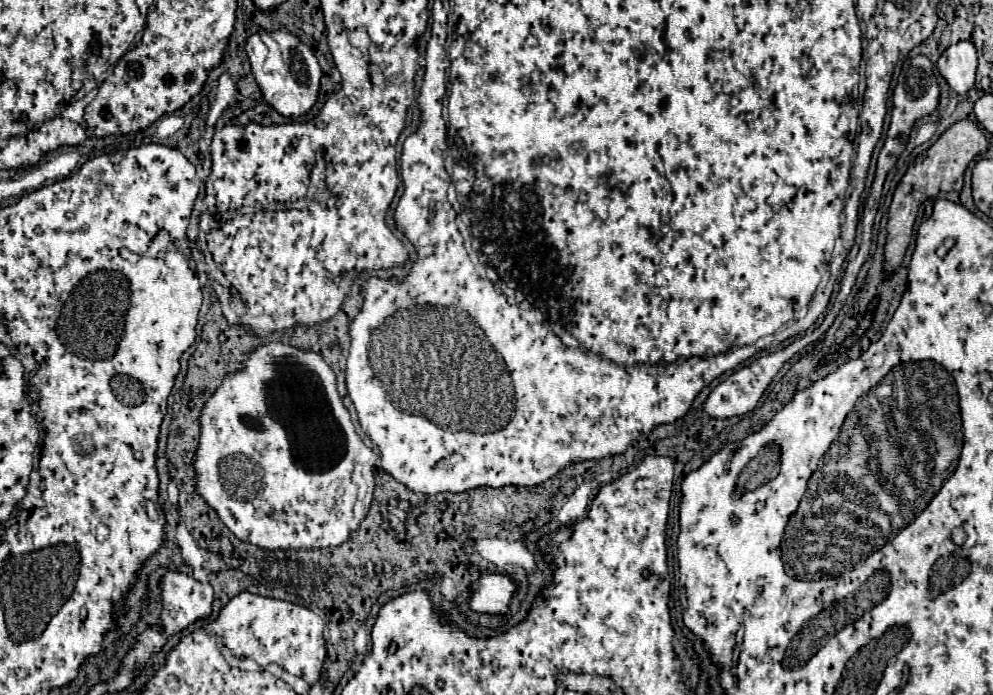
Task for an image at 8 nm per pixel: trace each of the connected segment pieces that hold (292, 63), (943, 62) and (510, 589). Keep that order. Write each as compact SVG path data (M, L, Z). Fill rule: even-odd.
M286 27L272 31L272 37L276 39L280 53L282 53L282 61L284 61L284 69L264 69L264 63L268 59L268 47L264 45L264 41L260 39L260 33L254 33L248 37L246 41L246 53L252 65L252 73L256 77L258 87L264 93L264 99L282 115L286 117L298 117L302 113L306 113L318 99L318 91L320 91L320 77L322 77L322 69L318 65L318 59L312 51L312 47L308 47L306 43L302 43L298 39L298 35L294 35L292 31L288 31Z
M960 41L948 47L936 65L950 89L958 95L966 95L976 79L976 47L970 41Z
M504 573L482 575L472 587L470 607L478 613L506 613L514 591L516 585Z

